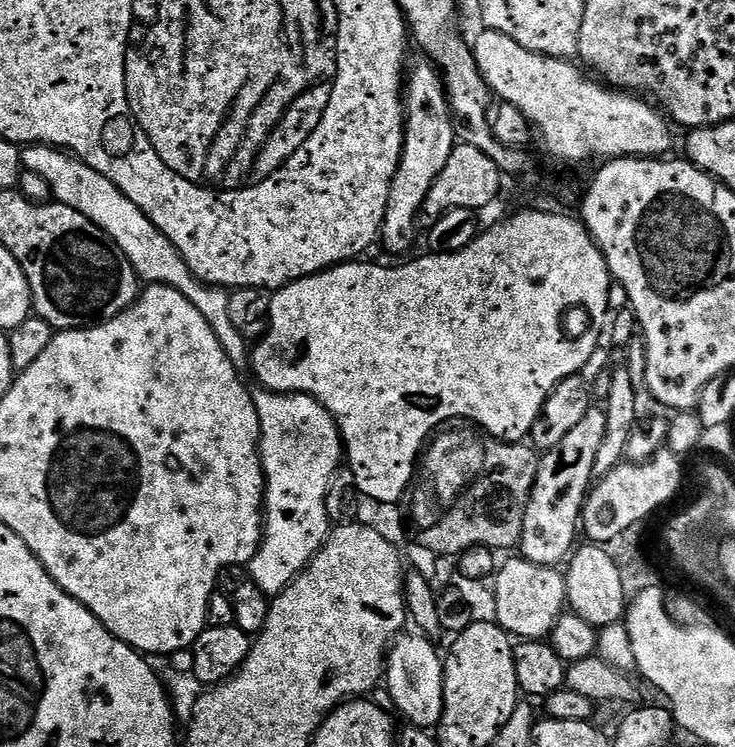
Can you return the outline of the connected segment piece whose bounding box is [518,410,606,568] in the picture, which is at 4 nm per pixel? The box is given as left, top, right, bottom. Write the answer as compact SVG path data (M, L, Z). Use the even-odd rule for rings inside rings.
M591 410L586 414L586 418L582 419L582 422L579 422L566 438L563 438L562 442L540 456L538 474L534 478L532 493L526 506L526 518L522 518L518 552L523 559L547 568L559 565L559 560L564 562L569 559L577 543L576 532L578 536L581 531L581 512L594 480L594 458L598 458L598 446L602 446L604 435L606 435L606 411Z

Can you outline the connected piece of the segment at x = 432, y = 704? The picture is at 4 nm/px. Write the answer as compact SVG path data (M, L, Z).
M402 634L393 641L392 647L385 663L385 685L388 684L388 692L398 708L404 714L406 722L415 728L425 730L437 727L442 718L444 708L444 675L443 667L422 666L429 660L432 648L431 641L425 637Z

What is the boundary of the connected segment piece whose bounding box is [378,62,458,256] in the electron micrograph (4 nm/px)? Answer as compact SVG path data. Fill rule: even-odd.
M423 62L406 76L406 87L402 92L404 102L404 148L388 191L384 207L384 221L380 227L379 243L394 255L400 256L412 248L416 240L416 216L421 215L422 205L430 186L446 170L452 149L458 141L452 129L452 115L448 110L446 89L439 71L431 63Z

